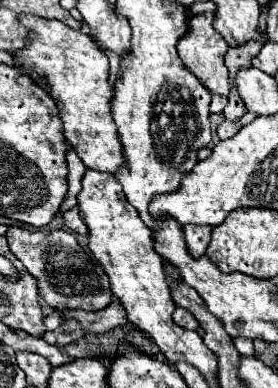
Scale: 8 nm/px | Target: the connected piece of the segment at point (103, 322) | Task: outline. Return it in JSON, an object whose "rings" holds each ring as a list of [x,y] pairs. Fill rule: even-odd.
{"rings":[[[113,298],[113,302],[107,308],[99,310],[95,314],[67,314],[67,312],[63,312],[63,314],[65,314],[65,320],[69,320],[69,318],[79,320],[89,330],[89,334],[105,334],[105,332],[125,326],[129,322],[127,312],[117,298]]]}

